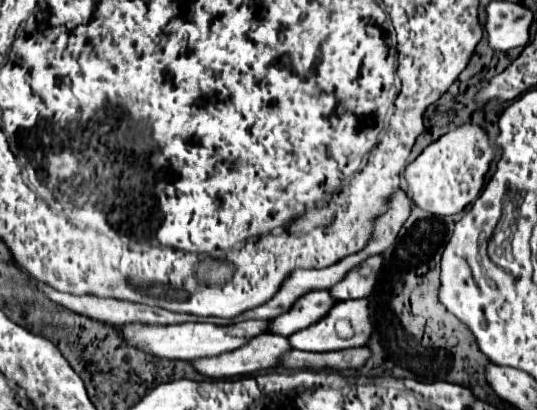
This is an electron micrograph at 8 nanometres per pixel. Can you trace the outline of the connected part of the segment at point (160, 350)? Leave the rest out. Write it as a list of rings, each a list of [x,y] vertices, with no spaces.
[[[247,320],[247,322],[229,324],[229,326],[187,322],[187,324],[175,324],[175,326],[125,324],[125,326],[119,326],[119,328],[121,328],[121,332],[125,334],[125,340],[131,346],[141,348],[147,354],[153,354],[157,358],[169,358],[169,360],[195,360],[195,358],[219,356],[219,354],[225,354],[225,352],[233,352],[233,350],[245,346],[255,336],[269,332],[269,326],[271,326],[269,320]]]

